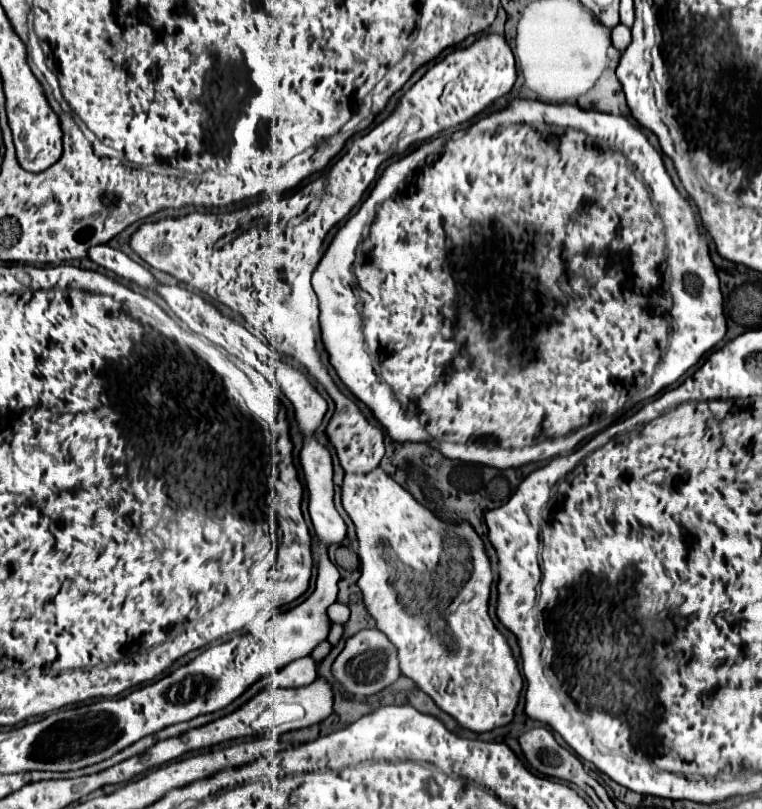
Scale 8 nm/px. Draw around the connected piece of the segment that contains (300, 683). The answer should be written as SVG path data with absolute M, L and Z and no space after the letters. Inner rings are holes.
M302 657L278 671L278 687L304 687L316 679L316 661Z

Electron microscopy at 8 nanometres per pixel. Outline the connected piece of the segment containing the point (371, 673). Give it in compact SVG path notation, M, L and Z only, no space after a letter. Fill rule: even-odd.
M364 629L346 641L346 647L332 663L332 675L352 695L374 695L384 687L392 685L400 677L396 647L378 629ZM350 661L352 661L352 675L350 675Z

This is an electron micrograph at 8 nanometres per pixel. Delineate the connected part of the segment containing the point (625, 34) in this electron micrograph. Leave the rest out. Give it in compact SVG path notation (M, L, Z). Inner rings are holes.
M622 23L616 25L612 29L612 43L614 43L616 49L624 51L628 47L628 43L630 43L630 29L626 25L622 25Z

